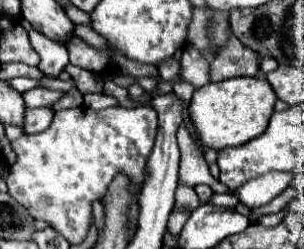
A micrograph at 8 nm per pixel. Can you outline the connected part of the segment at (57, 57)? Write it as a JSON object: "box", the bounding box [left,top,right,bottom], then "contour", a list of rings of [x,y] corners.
{"box":[29,30,69,76],"contour":[[[31,30],[29,32],[29,38],[31,38],[31,44],[33,48],[37,50],[37,54],[41,56],[41,62],[39,62],[39,70],[45,72],[47,76],[59,76],[65,66],[69,64],[69,58],[67,58],[67,50],[63,46],[57,46],[57,42],[45,38],[43,34]]]}

